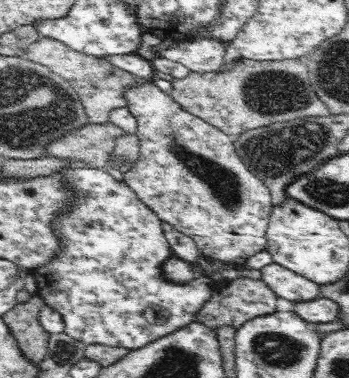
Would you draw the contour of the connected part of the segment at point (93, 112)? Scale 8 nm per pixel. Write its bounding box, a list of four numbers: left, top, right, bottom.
[24,36,146,125]

